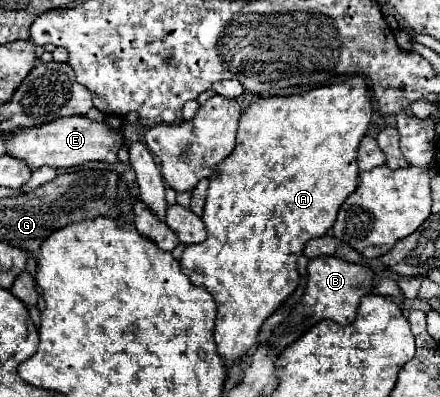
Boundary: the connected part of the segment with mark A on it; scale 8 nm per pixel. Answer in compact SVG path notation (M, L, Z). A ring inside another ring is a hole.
M360 76L346 78L342 82L334 82L334 84L328 84L328 86L310 90L310 92L294 94L294 96L268 96L268 98L260 98L258 102L250 104L242 112L238 134L236 134L236 148L234 148L234 152L228 158L224 158L218 164L216 172L210 178L210 188L208 188L206 206L204 206L204 214L202 214L202 222L206 224L208 238L204 242L200 242L200 244L188 244L186 250L184 250L184 254L182 254L182 260L180 260L180 266L182 266L184 274L194 284L206 286L206 290L214 296L214 300L218 304L214 340L216 340L216 346L218 346L218 354L224 360L232 360L232 364L240 362L242 356L246 356L248 350L258 344L258 334L260 334L260 328L266 322L266 318L296 290L298 280L300 280L296 262L304 254L304 244L308 240L312 240L312 238L324 236L332 228L340 204L358 186L358 174L360 174L360 170L358 170L358 164L356 164L356 150L358 150L358 144L360 144L360 140L362 140L368 124L370 124L370 118L372 118L372 104L370 104L370 96L368 96L368 90L366 90L366 82Z

